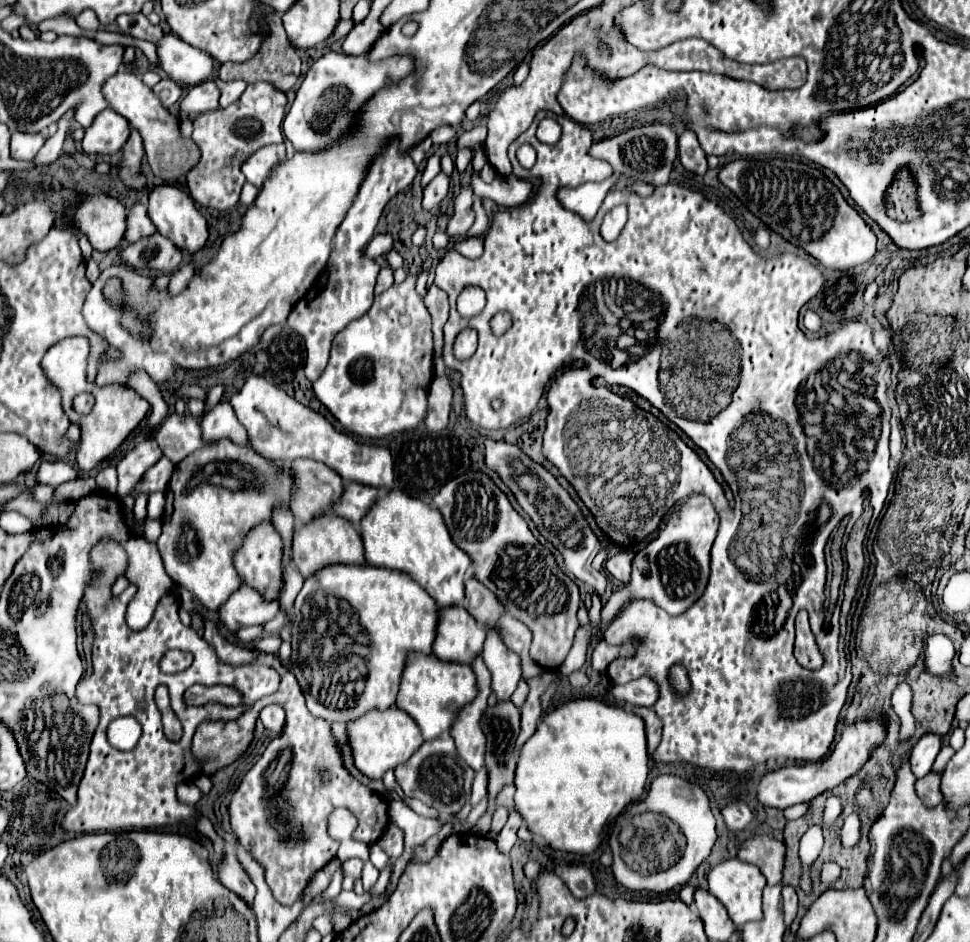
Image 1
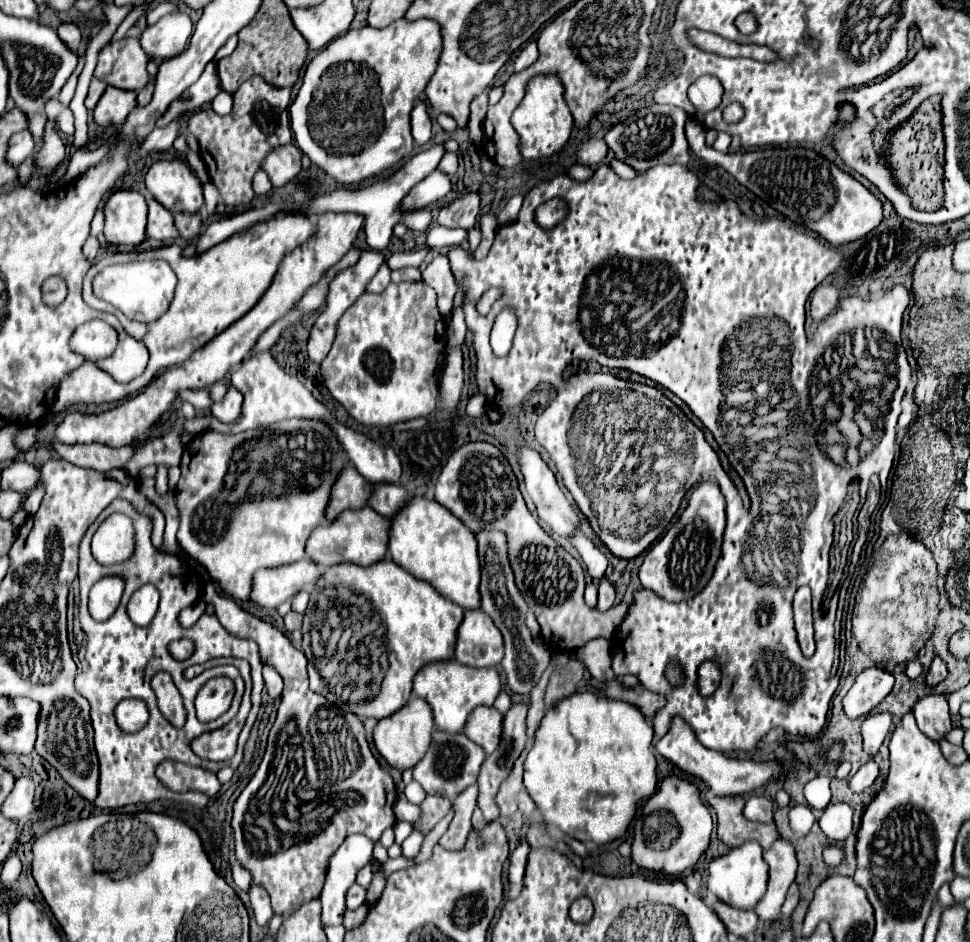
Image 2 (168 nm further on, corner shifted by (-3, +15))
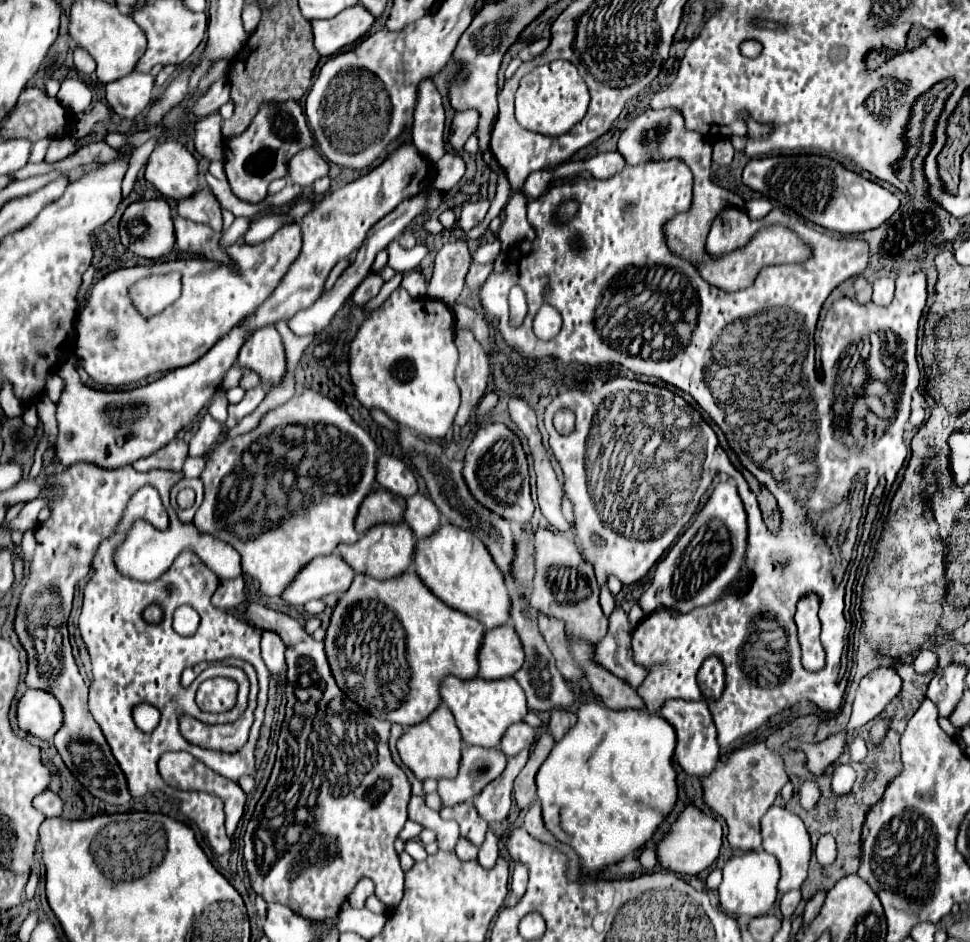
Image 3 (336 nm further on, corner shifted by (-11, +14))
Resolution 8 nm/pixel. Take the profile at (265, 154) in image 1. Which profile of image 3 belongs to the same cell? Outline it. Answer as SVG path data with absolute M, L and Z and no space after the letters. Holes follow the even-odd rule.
M309 147L309 149L303 149L303 151L295 153L289 159L287 171L289 171L291 183L295 183L299 187L311 187L315 179L329 173L329 165L317 149Z

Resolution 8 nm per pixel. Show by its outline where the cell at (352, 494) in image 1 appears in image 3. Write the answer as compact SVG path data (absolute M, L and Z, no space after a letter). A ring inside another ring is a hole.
M415 493L405 499L403 521L411 527L413 535L419 539L427 537L437 529L437 525L441 523L441 515L429 497L425 497L423 493Z

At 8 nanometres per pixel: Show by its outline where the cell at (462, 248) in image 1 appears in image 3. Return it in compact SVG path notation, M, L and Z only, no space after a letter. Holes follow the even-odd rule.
M495 239L493 243L483 243L483 245L473 253L473 261L475 261L475 263L489 265L489 263L495 263L499 255L501 255L501 243Z

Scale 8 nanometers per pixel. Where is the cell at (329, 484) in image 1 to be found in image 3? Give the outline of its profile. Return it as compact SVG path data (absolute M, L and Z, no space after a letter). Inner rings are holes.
M373 489L361 503L355 519L355 531L363 535L375 523L399 523L405 501L387 489Z

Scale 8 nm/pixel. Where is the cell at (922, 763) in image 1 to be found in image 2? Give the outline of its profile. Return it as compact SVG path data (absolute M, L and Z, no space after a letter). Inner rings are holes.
M925 694L913 706L913 714L917 718L917 726L921 728L921 732L925 732L933 740L939 740L947 732L951 732L951 714L945 694Z

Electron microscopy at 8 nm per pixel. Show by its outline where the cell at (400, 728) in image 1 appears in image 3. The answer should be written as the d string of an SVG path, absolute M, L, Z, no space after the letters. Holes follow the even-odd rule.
M441 703L427 719L403 731L397 741L397 751L401 755L401 761L415 773L419 781L423 781L435 777L455 777L461 759L461 745L461 733L453 721L453 715L449 713L447 705Z

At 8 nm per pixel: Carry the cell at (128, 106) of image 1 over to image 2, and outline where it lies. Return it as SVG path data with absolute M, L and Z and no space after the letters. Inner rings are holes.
M123 38L101 48L93 76L109 86L139 92L149 82L149 74L145 68L147 54L143 52L139 40Z

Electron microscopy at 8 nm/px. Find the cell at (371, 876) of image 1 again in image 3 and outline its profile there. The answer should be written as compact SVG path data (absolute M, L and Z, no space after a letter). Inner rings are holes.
M363 877L363 879L355 885L355 889L351 891L351 895L349 895L351 907L363 907L365 899L367 899L369 895L373 895L373 889L375 889L373 881L371 881L369 877Z

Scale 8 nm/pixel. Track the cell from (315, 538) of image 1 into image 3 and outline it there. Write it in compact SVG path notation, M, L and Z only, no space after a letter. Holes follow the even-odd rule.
M405 523L373 525L373 529L369 529L369 533L365 533L363 537L359 537L359 541L355 541L351 545L341 543L337 547L339 555L345 559L345 563L355 573L363 573L363 575L369 575L375 579L391 579L391 577L405 573L411 567L413 549L415 549L415 537L413 537L413 531L409 529L409 525L405 525Z

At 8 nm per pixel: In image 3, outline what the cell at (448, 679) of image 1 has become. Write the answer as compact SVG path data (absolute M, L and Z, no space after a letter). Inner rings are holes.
M453 675L445 677L439 685L441 701L449 707L455 717L455 723L461 731L461 737L467 745L481 745L481 747L497 747L505 729L511 723L517 723L527 713L525 693L513 677L485 681L481 677L475 679L457 679Z

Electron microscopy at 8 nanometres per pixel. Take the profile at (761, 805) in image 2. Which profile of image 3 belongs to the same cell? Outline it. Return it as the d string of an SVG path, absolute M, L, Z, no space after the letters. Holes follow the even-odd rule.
M771 805L769 811L765 813L765 817L761 819L761 827L763 827L763 831L761 831L763 849L767 853L775 855L781 865L781 881L777 885L779 895L783 895L791 889L799 889L807 877L807 867L809 867L809 859L811 859L811 839L809 839L809 833L807 833L803 821L797 815L783 809L781 805Z

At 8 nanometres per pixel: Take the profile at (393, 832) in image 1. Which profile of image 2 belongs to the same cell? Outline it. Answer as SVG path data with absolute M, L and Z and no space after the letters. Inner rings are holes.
M427 796L421 804L423 816L421 816L421 830L429 832L439 820L443 820L451 812L451 800L445 796Z

